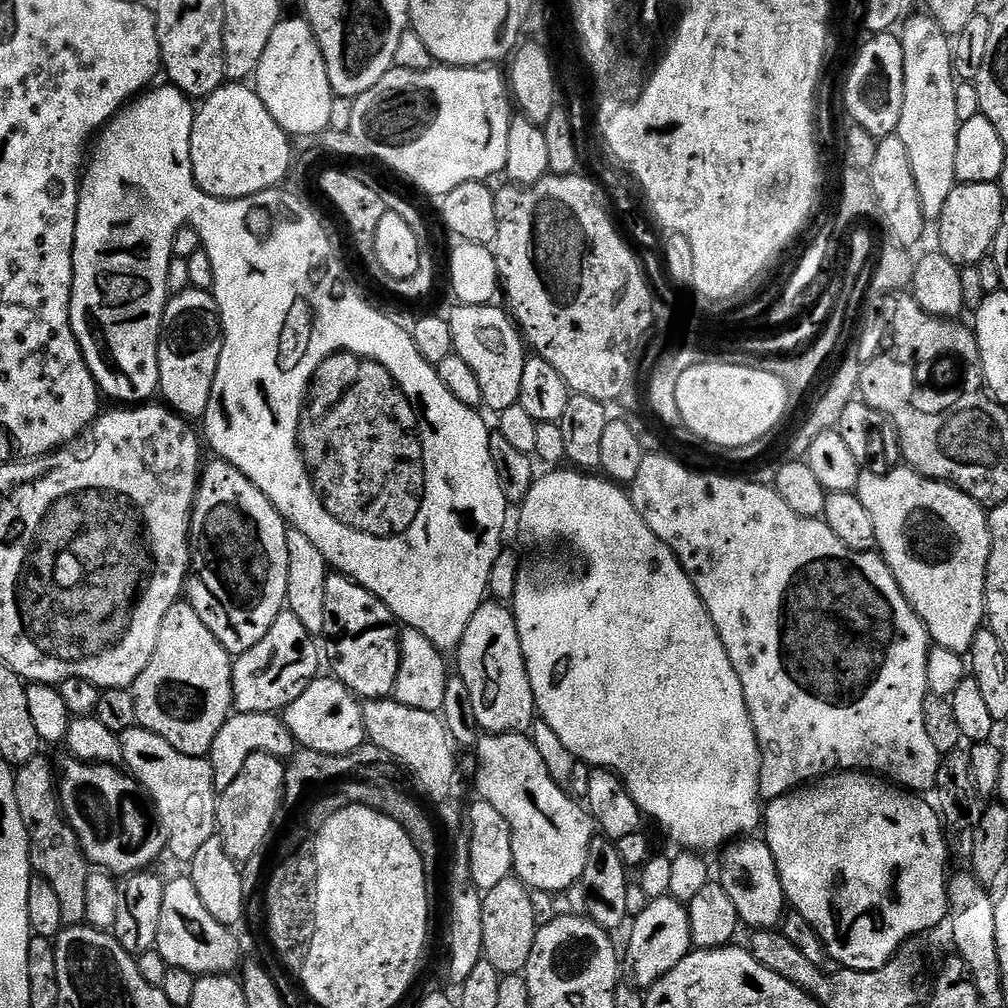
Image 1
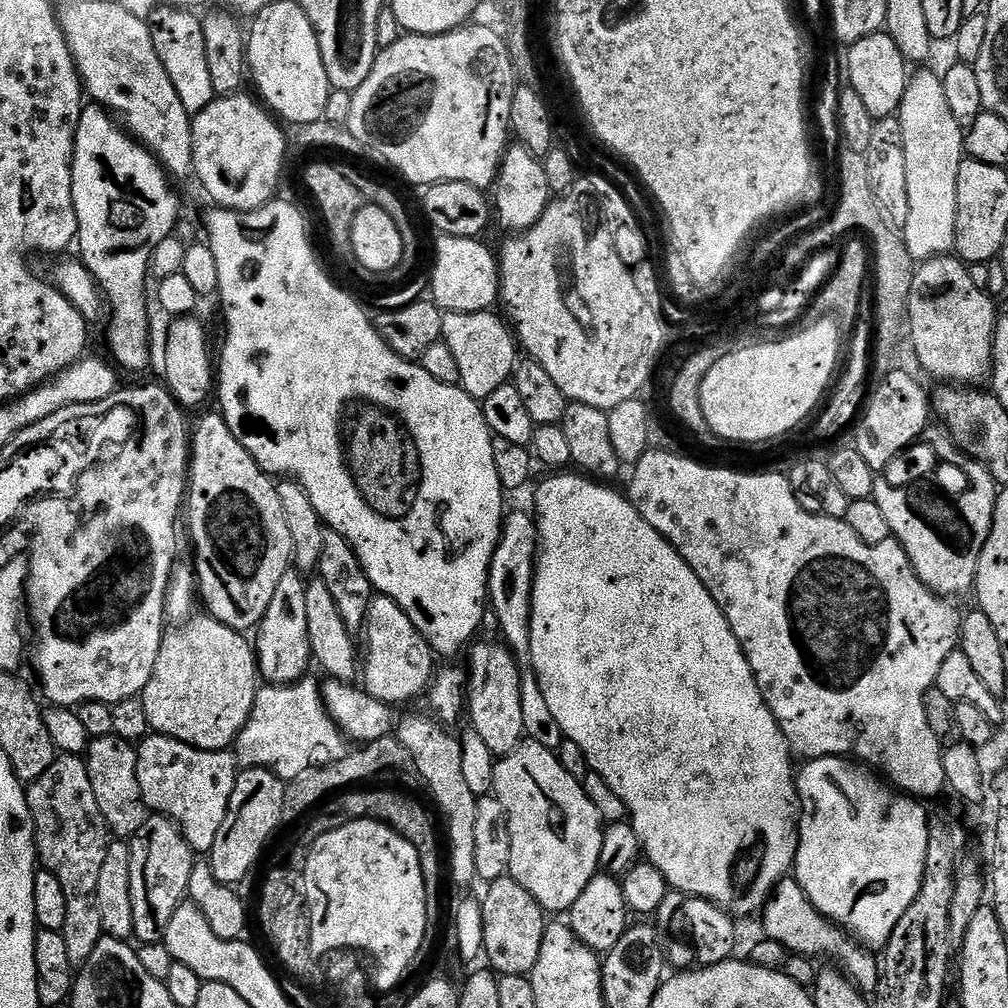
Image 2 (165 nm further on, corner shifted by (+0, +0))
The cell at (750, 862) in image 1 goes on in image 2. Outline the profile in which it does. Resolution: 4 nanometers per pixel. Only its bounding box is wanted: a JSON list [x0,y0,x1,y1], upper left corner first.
[762,878,881,993]

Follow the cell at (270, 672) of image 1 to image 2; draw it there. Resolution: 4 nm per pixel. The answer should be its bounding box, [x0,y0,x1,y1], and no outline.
[254,568,314,685]

